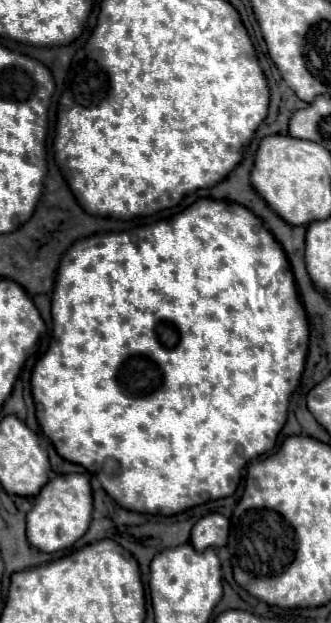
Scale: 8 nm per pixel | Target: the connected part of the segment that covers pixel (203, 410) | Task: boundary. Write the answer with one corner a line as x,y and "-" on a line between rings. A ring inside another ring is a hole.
199,199
169,221
157,221
127,233
99,233
75,241
61,257
57,279
59,295
55,281
51,303
53,338
47,352
37,360
31,373
37,421
43,433
55,445
57,453
71,463
83,465
89,473
99,477
99,483
111,499
115,499
121,507
137,513
172,516
195,505
233,495
241,479
241,469
247,465
247,461
275,447
277,435
287,419
289,397
299,385
303,373
309,341
307,315
299,303
287,255
275,237
263,227
261,219
247,207
233,201
-
135,397
141,399
141,403
133,403

